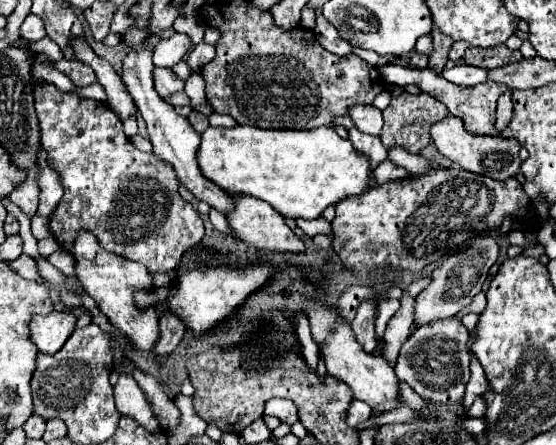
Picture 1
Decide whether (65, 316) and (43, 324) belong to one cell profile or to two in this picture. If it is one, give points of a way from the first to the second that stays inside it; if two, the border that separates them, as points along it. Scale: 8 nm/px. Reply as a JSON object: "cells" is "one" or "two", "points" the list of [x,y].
{"cells":"one","points":[[54,320]]}

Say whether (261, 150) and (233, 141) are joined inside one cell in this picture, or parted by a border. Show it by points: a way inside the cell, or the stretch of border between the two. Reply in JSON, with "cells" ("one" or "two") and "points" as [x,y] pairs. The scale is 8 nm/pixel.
{"cells":"one","points":[[247,148]]}

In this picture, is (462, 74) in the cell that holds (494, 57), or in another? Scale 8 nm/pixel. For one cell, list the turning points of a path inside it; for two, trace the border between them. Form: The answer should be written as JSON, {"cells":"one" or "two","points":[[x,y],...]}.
{"cells":"two","points":[[462,62],[467,65],[472,65],[473,67],[486,67],[490,70]]}

